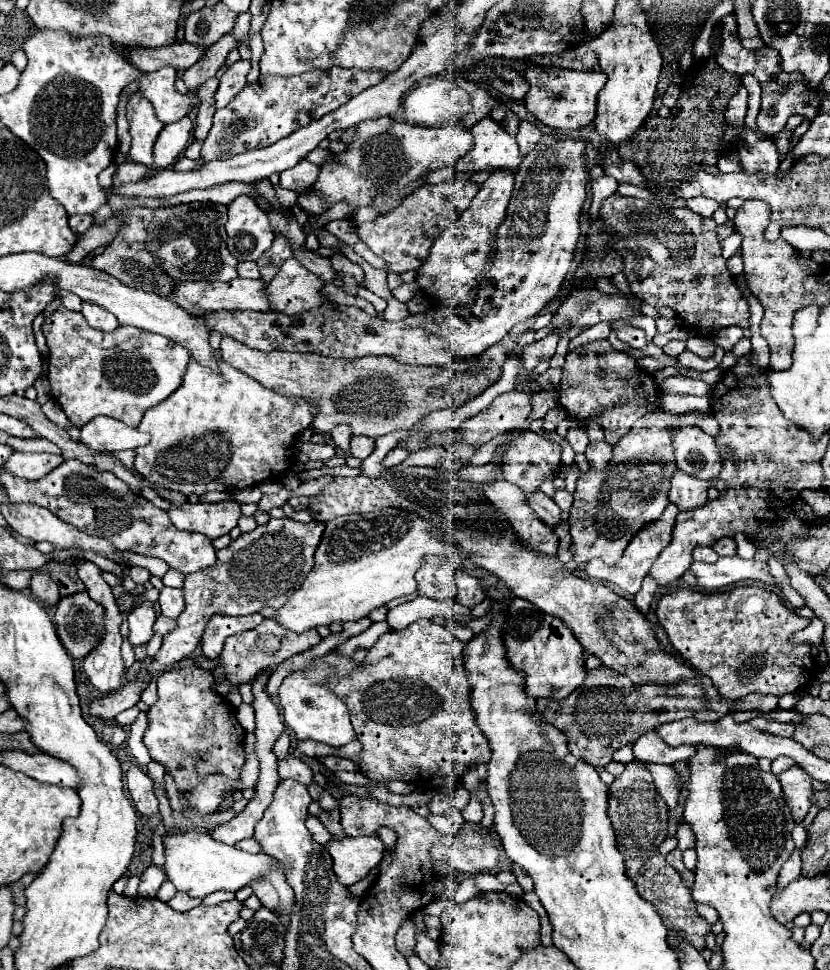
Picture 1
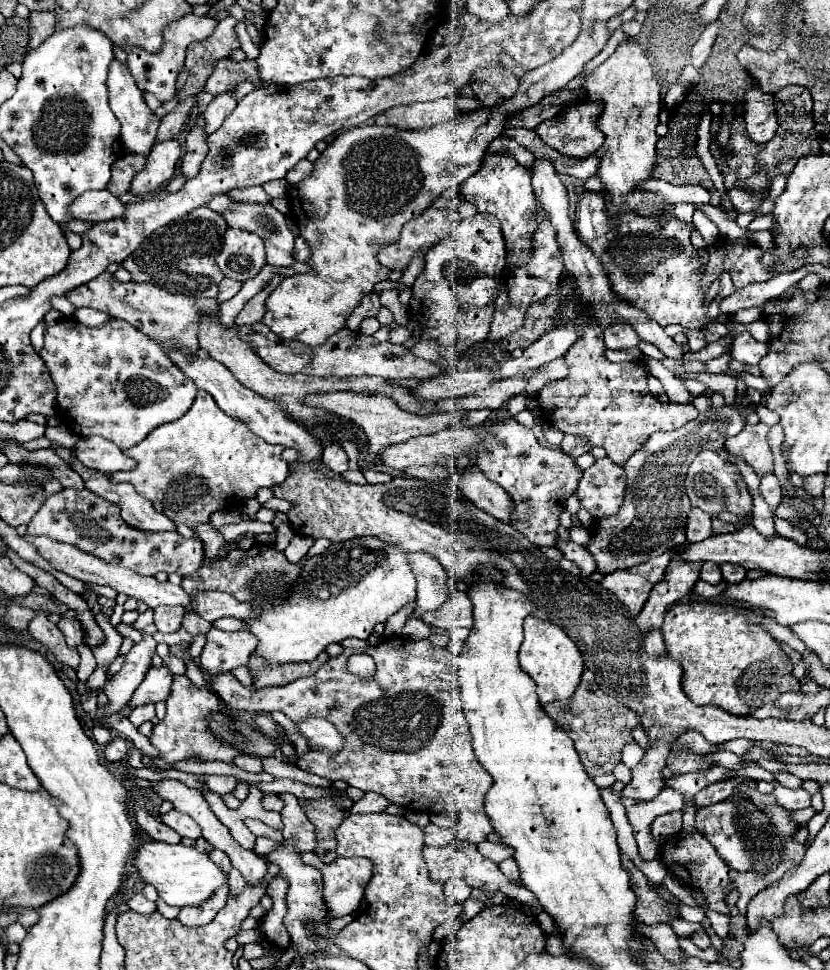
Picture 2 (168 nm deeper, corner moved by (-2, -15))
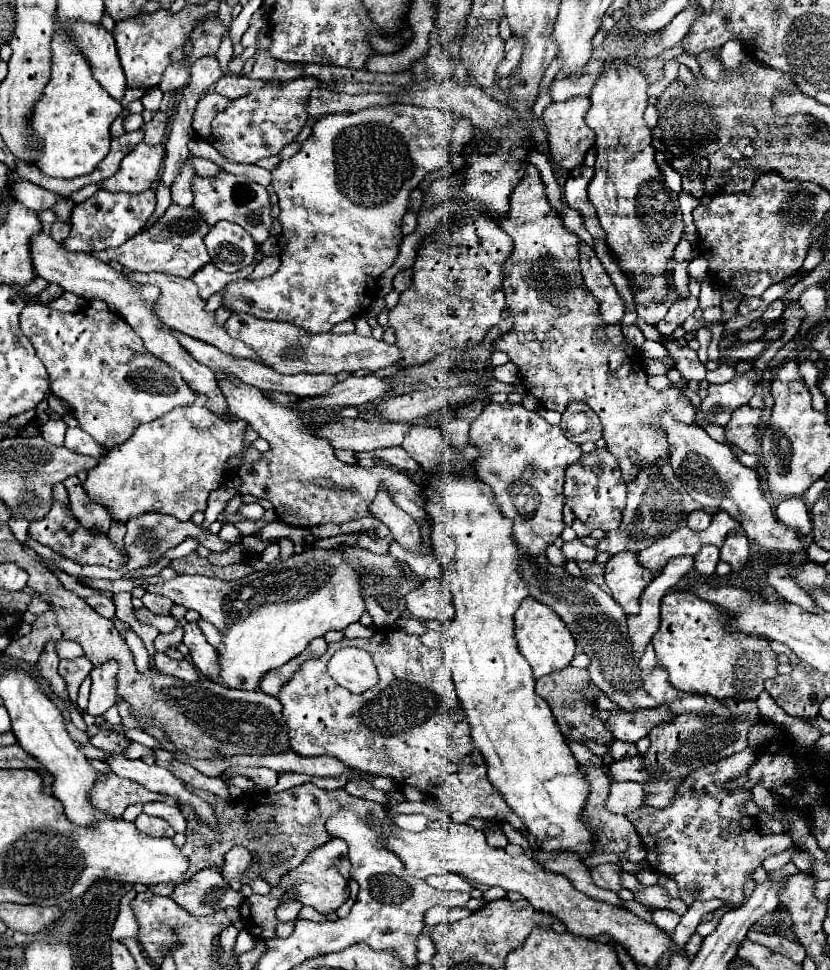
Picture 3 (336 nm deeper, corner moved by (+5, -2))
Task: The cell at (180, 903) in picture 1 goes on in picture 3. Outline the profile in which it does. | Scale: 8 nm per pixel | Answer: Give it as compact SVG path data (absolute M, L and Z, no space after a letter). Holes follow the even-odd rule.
M215 869L199 871L191 881L177 885L169 897L179 907L197 917L211 915L219 909L237 907L243 901L243 895L233 891L231 885Z

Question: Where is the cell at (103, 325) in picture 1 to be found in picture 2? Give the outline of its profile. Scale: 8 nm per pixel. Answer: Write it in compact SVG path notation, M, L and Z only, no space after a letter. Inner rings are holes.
M78 308L76 310L76 320L88 328L100 328L102 324L106 324L106 320L110 320L110 316L102 310L94 310L94 308Z

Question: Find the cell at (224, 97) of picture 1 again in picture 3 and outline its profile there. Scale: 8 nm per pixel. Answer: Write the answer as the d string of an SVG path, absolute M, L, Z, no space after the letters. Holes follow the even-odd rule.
M209 91L205 97L199 99L197 103L197 109L195 109L195 115L193 115L193 129L195 133L207 141L207 135L211 135L211 121L215 119L215 115L223 109L227 109L227 103L229 99L215 93L215 91Z

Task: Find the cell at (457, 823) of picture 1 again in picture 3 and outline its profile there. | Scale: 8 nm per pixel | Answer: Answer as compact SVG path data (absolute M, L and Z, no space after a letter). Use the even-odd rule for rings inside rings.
M397 813L397 817L395 817L395 825L401 829L407 829L407 831L423 831L427 827L427 823L429 823L429 819L419 813L411 813L411 815Z

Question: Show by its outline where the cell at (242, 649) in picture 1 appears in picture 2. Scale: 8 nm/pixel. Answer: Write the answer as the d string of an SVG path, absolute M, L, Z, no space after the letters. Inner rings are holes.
M252 652L250 660L248 660L248 670L254 678L254 686L256 688L266 688L266 686L282 686L288 682L294 682L302 676L312 676L324 662L328 660L328 654L322 652L316 660L306 662L306 664L266 664L266 660L262 660L262 656L258 656L258 652Z

